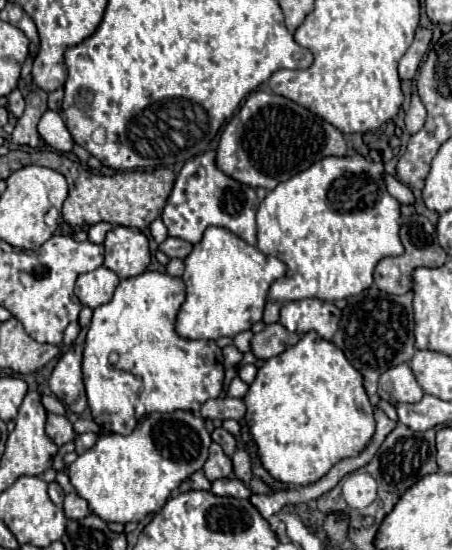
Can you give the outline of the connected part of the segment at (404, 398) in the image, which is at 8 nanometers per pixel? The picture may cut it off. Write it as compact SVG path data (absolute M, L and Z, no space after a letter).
M408 363L396 365L386 373L382 373L378 381L378 389L380 389L380 397L386 399L390 405L418 403L424 397L424 391L418 385Z

